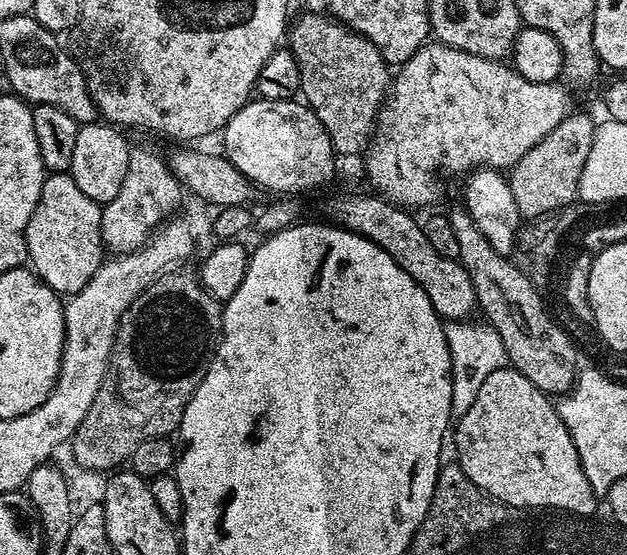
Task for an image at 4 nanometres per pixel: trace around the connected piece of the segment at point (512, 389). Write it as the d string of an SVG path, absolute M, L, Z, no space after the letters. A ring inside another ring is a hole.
M507 365L488 373L476 401L472 401L468 413L457 420L452 431L452 443L458 450L456 461L468 473L479 489L492 499L514 507L518 503L557 504L558 507L573 507L574 515L593 516L596 496L582 468L576 445L558 415L551 396L541 391L514 366Z

